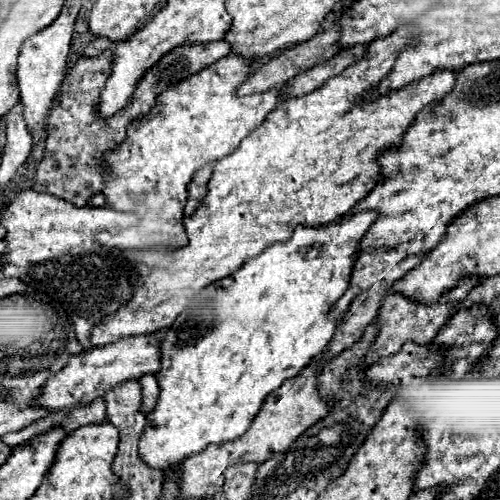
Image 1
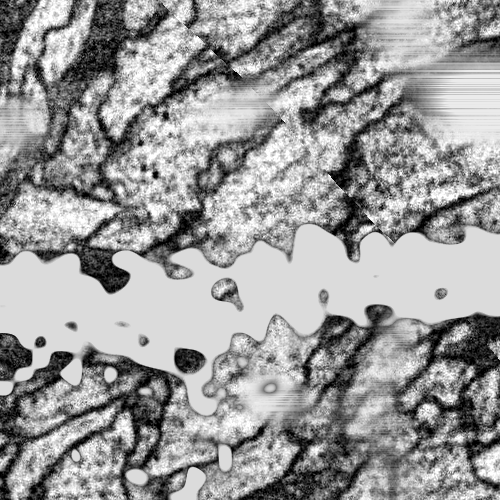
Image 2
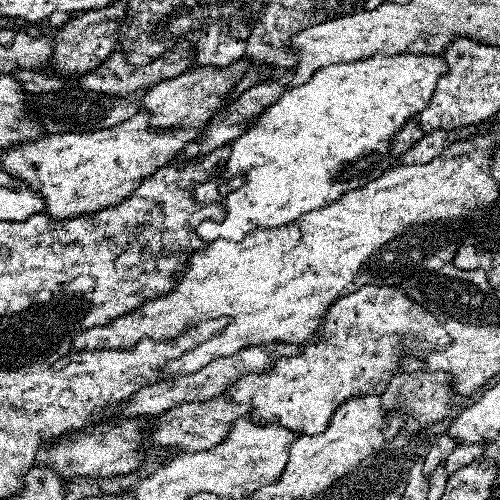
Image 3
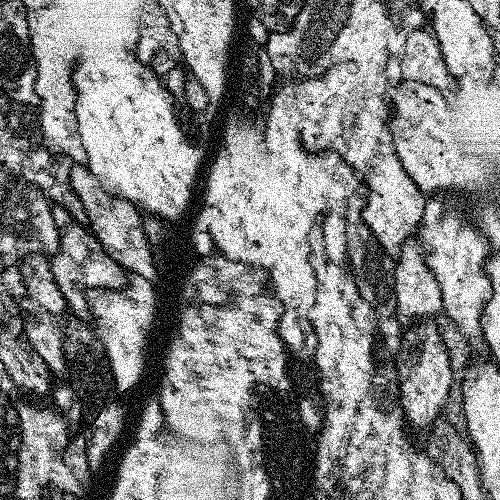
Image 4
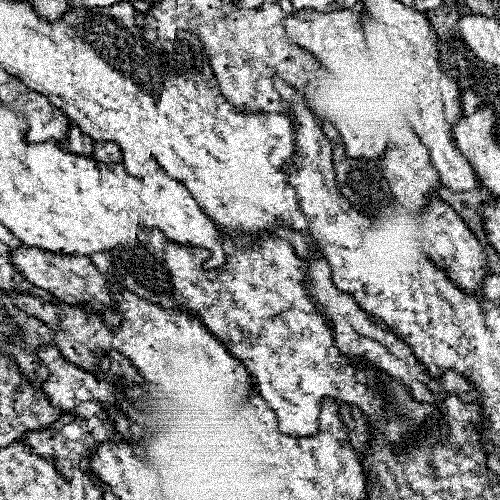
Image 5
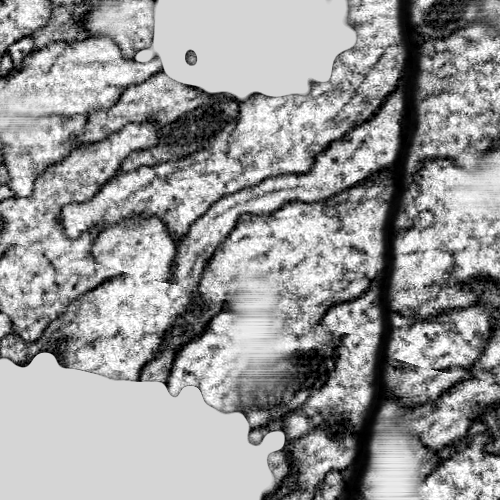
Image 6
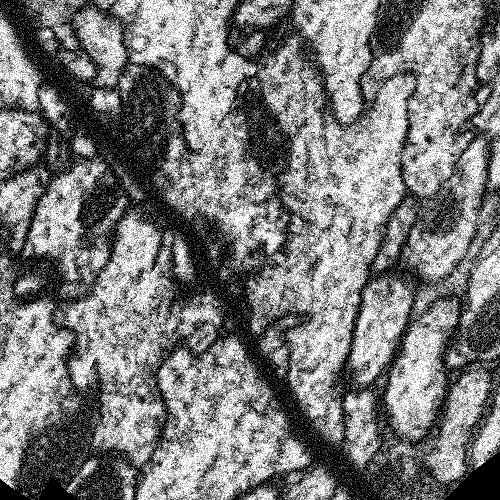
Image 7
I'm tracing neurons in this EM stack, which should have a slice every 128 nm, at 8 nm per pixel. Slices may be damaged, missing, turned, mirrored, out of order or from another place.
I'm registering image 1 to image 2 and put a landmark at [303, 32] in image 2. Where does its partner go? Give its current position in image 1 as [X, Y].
[304, 54]

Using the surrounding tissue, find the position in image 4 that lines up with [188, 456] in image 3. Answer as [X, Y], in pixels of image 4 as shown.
[444, 333]

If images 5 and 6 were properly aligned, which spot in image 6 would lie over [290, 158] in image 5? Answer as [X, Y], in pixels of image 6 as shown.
[167, 202]

